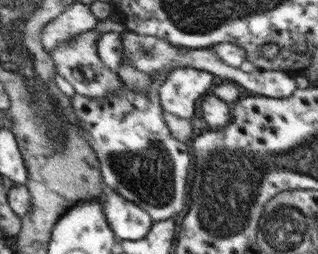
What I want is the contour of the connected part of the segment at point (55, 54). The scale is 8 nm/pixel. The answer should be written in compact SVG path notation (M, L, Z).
M109 18L104 21L100 20L95 30L80 34L76 38L64 42L65 44L62 44L49 54L52 54L52 58L55 59L56 69L60 71L60 75L64 79L68 79L76 93L87 97L95 96L96 98L106 97L111 92L120 94L126 84L124 84L123 78L116 71L103 66L103 62L98 56L98 42L103 38L104 33L116 32L122 34L124 31L128 31L128 27L120 19L114 21Z

